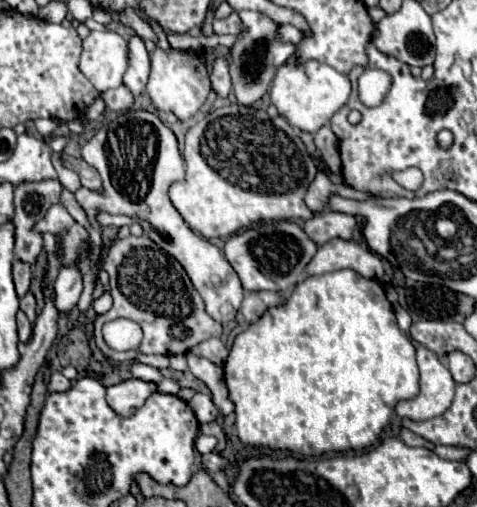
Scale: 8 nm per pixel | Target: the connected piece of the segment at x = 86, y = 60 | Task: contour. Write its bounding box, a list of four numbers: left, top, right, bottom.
[80,32,128,94]

